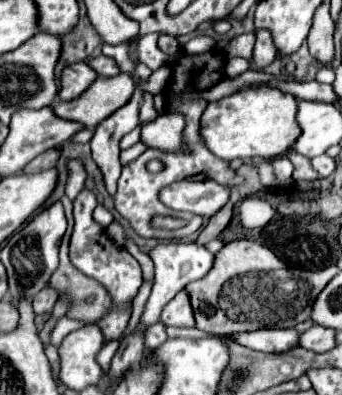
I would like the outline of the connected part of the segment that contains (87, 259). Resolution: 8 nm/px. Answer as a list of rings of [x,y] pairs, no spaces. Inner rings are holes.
[[[83,188],[79,192],[79,196],[73,200],[73,216],[75,216],[75,226],[73,226],[73,234],[71,234],[71,242],[69,242],[69,260],[71,264],[85,276],[97,280],[111,296],[111,312],[105,314],[105,318],[99,318],[95,324],[99,326],[105,338],[105,342],[109,342],[109,330],[125,330],[125,312],[129,310],[129,304],[133,302],[133,298],[137,296],[137,290],[143,282],[141,276],[141,268],[139,262],[125,250],[119,248],[109,234],[93,220],[93,210],[97,206],[97,198],[91,190]]]

